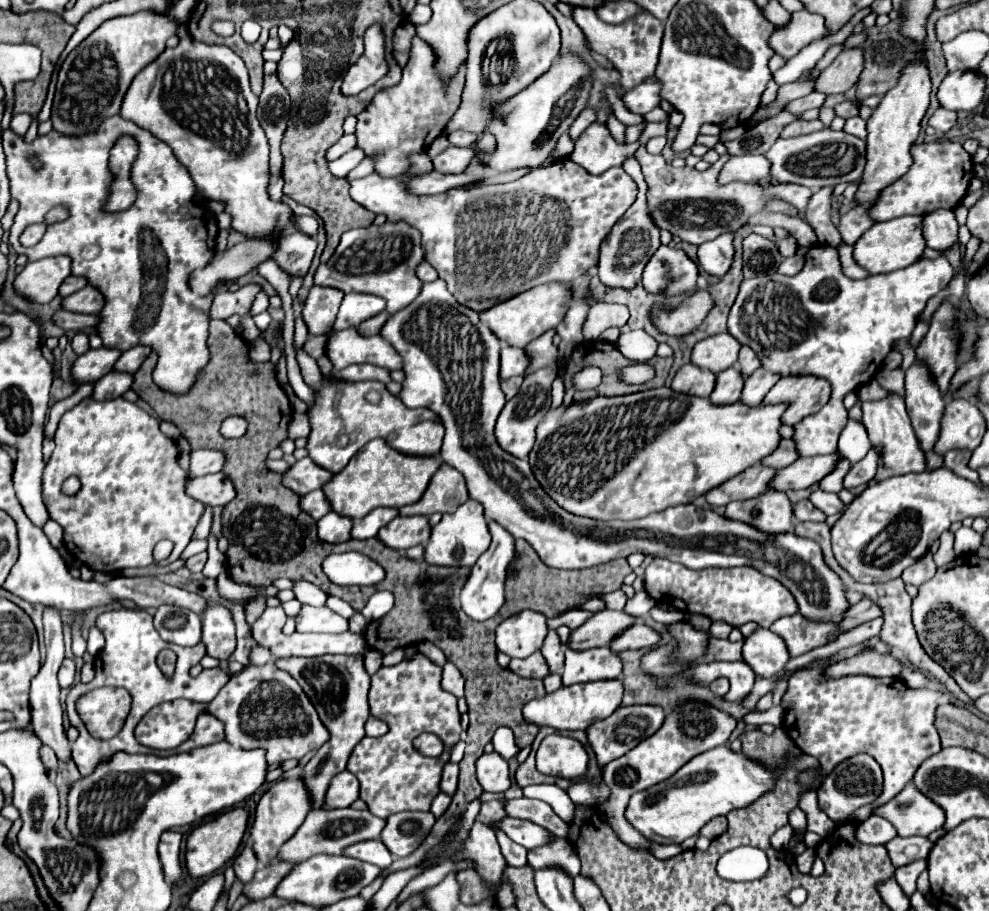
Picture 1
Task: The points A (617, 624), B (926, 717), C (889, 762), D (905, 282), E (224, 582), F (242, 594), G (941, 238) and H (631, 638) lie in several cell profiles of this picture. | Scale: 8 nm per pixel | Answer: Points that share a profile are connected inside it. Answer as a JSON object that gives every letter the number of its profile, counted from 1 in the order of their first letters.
{"A":1,"B":2,"C":2,"D":3,"E":4,"F":4,"G":5,"H":6}

